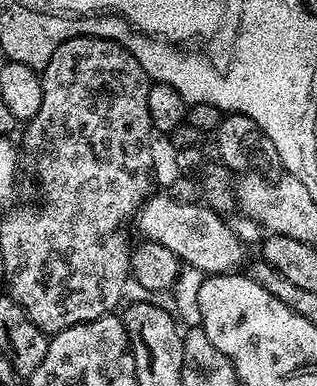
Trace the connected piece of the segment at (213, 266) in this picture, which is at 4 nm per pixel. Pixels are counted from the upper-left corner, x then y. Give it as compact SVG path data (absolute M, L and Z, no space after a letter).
M153 195L144 202L138 214L143 236L150 241L170 247L181 262L194 269L200 269L206 275L230 273L239 270L240 260L246 252L245 246L236 238L231 224L221 214L203 204L183 205L169 195Z

